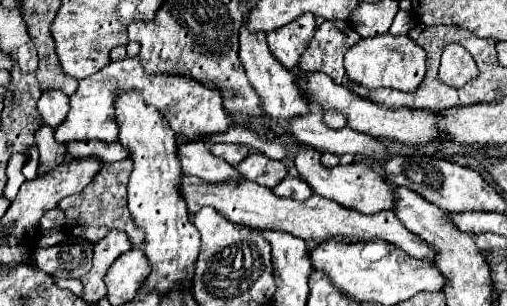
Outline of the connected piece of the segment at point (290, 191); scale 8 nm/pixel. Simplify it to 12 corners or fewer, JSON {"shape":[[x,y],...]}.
{"shape":[[298,177],[282,179],[272,191],[278,197],[304,201],[312,189]]}

